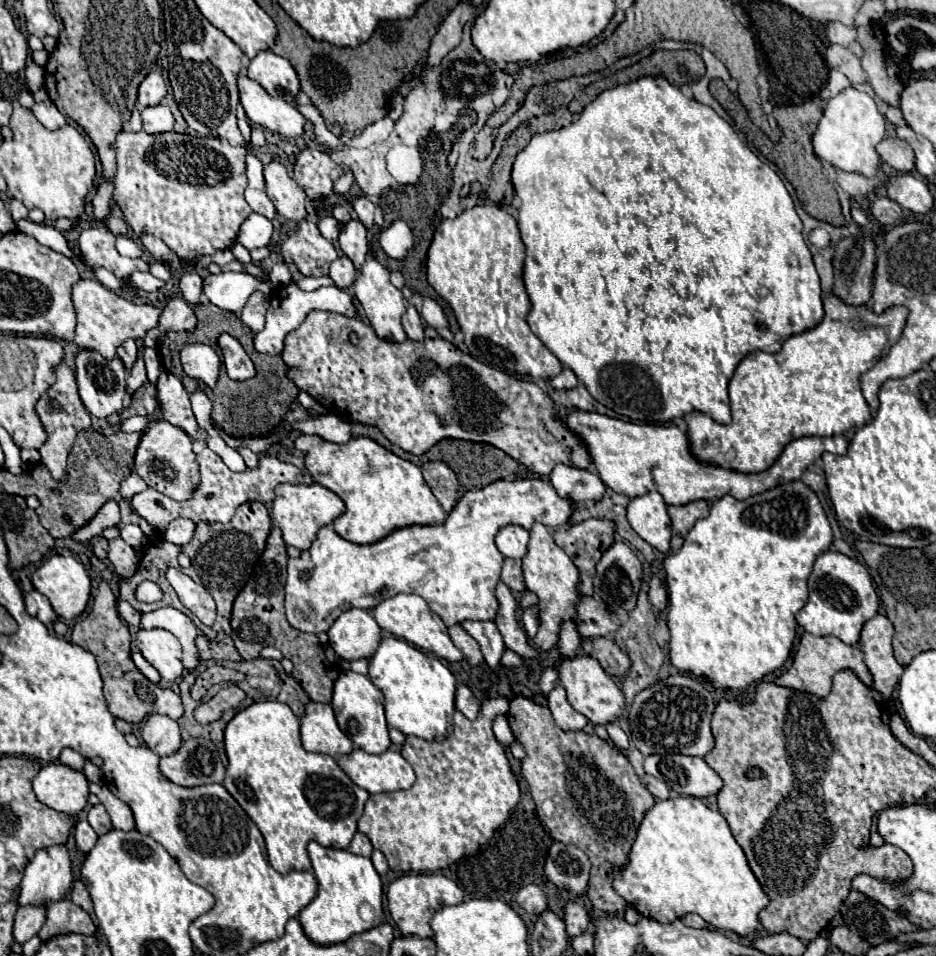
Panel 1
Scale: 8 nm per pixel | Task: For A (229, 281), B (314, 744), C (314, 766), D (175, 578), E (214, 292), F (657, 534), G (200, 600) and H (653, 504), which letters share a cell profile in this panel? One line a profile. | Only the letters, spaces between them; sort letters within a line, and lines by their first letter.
A E
B
C
D G
F H

